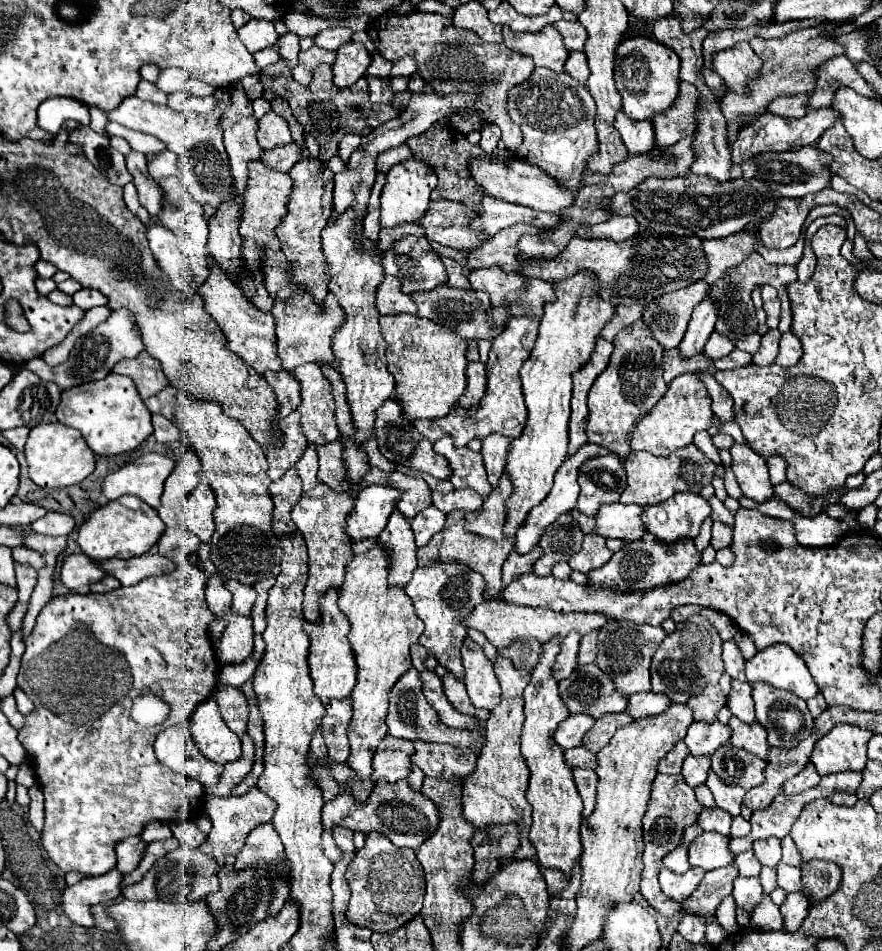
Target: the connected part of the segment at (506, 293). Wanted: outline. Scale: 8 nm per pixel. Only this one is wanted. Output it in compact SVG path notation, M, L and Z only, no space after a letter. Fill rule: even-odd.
M498 266L472 270L468 274L468 280L472 284L472 290L486 290L490 294L490 300L492 300L494 306L508 306L512 318L516 318L516 316L528 316L528 318L534 318L534 320L542 320L544 306L556 300L550 282L522 278L520 274L516 274L516 272L504 272ZM524 282L526 282L526 290L524 290Z

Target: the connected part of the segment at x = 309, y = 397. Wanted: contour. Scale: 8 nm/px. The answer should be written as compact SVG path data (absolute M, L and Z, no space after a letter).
M308 362L294 368L294 376L302 384L302 406L298 412L304 420L304 434L312 444L324 444L338 438L334 418L334 398L330 396L330 382L322 378L324 362Z

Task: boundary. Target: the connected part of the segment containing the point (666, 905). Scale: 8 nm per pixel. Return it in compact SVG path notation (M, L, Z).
M658 774L654 778L652 784L652 794L650 794L650 802L648 802L648 810L644 814L642 820L642 832L644 832L644 854L642 854L642 862L644 862L644 872L642 872L642 886L640 892L644 896L644 900L660 914L664 916L676 916L682 906L678 906L678 902L666 898L666 894L662 894L660 884L658 884L658 872L662 868L662 858L672 852L674 848L680 846L680 840L684 836L684 830L692 824L696 824L698 816L702 812L702 806L698 804L694 790L690 786L686 786L684 778L678 776L666 776L666 774Z

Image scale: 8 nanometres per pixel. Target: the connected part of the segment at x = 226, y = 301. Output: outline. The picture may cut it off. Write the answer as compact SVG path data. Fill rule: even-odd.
M210 258L210 274L206 278L206 284L198 288L198 294L204 300L206 312L216 320L216 324L222 328L224 336L228 338L228 350L236 352L246 364L250 364L258 374L264 374L266 370L282 370L280 358L276 354L276 336L274 336L274 318L272 314L264 314L254 310L244 298L244 294L222 274L222 268Z

